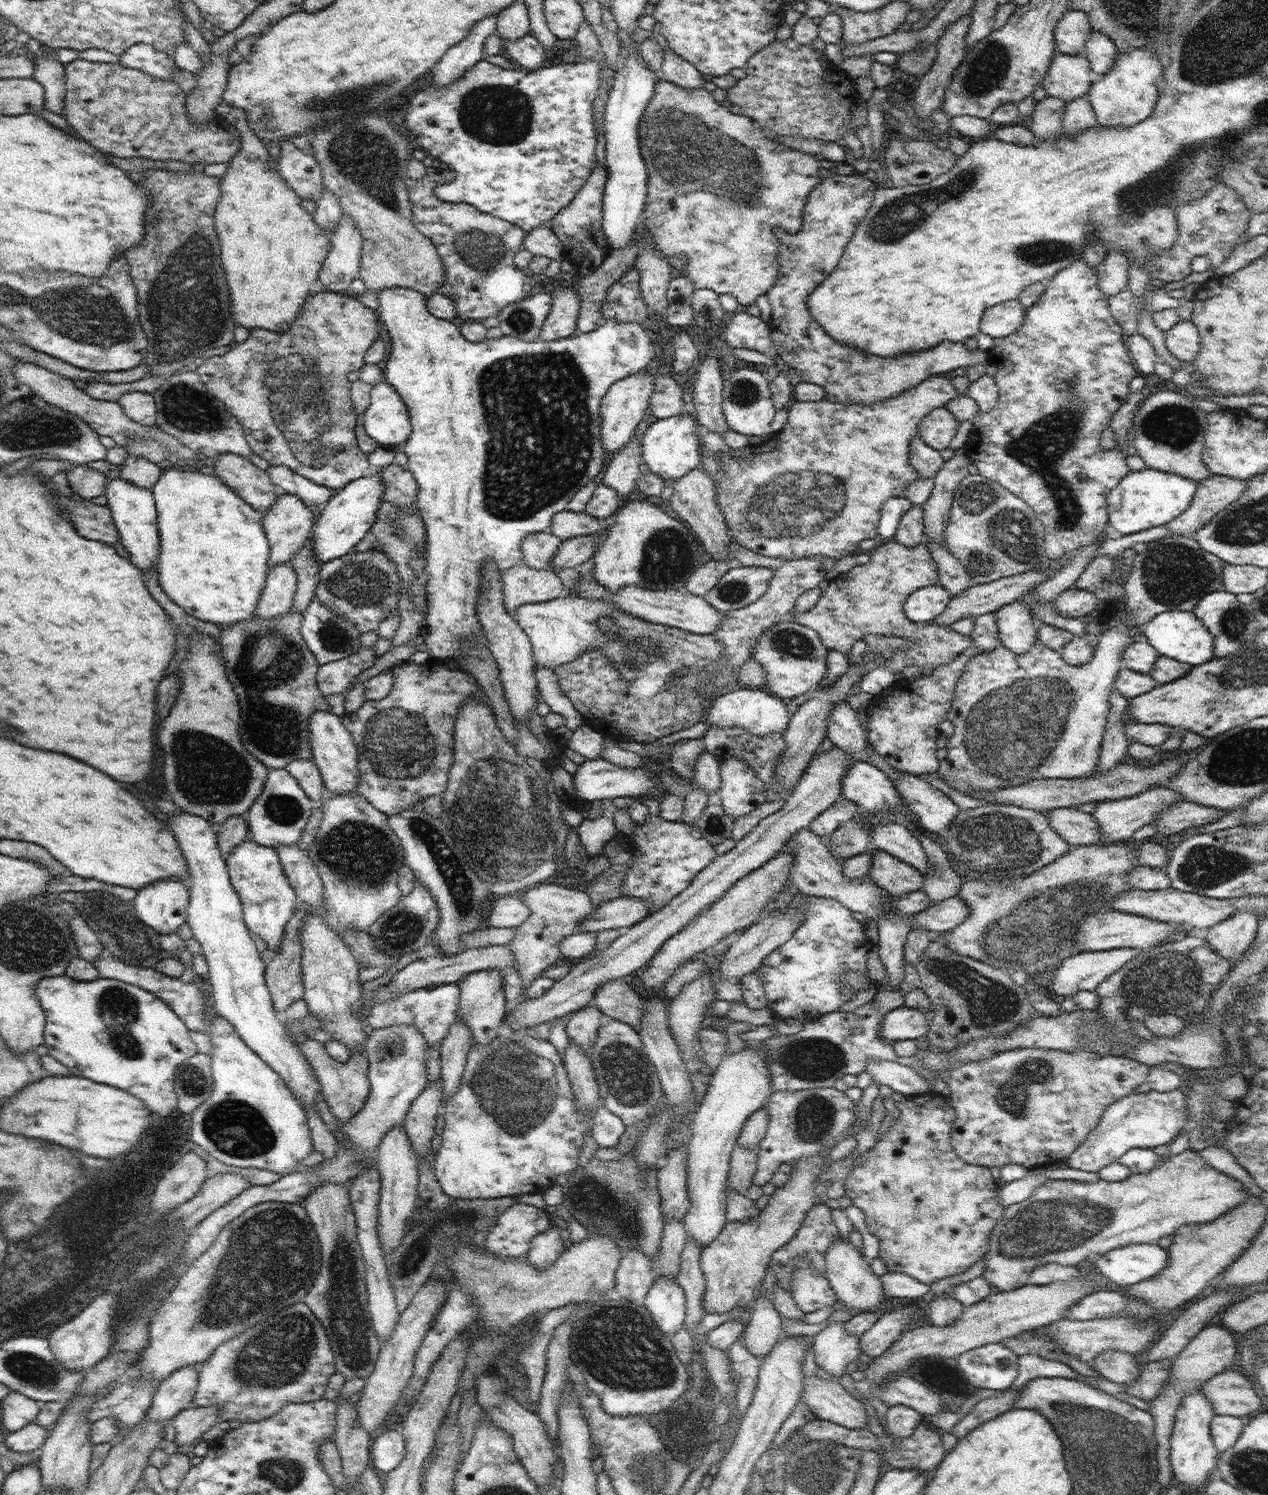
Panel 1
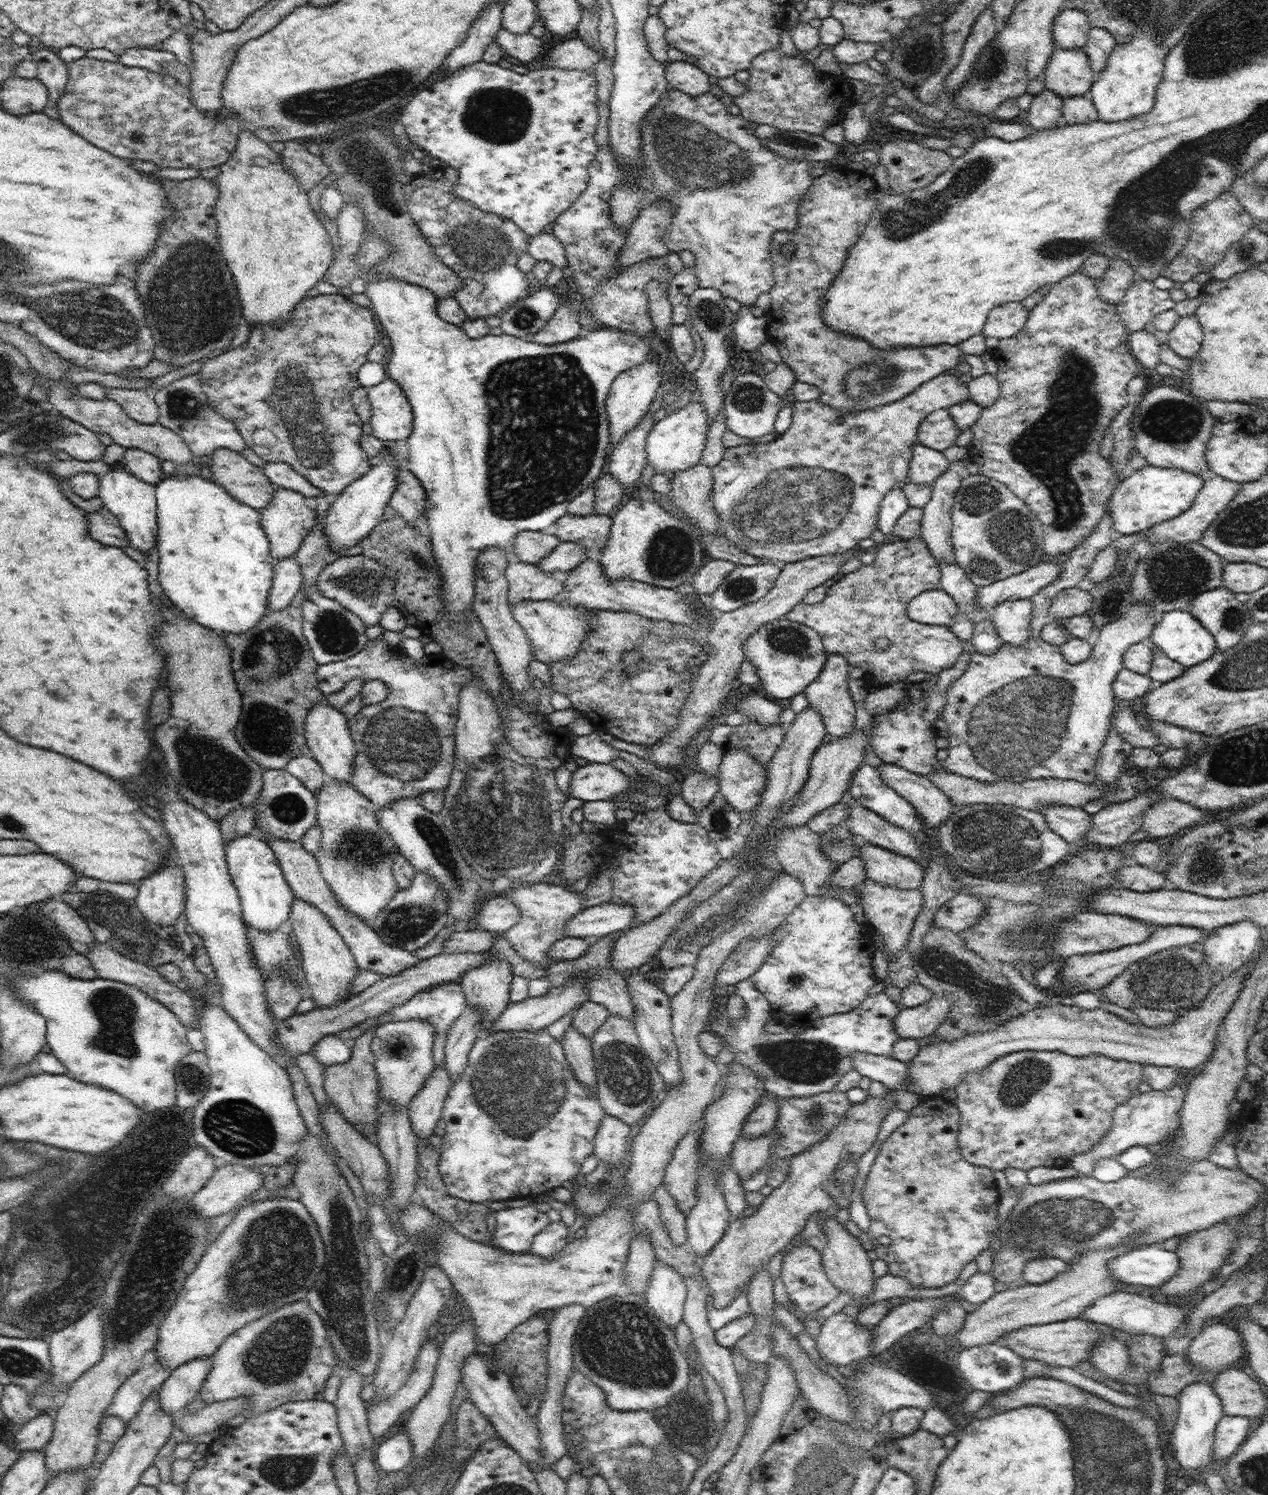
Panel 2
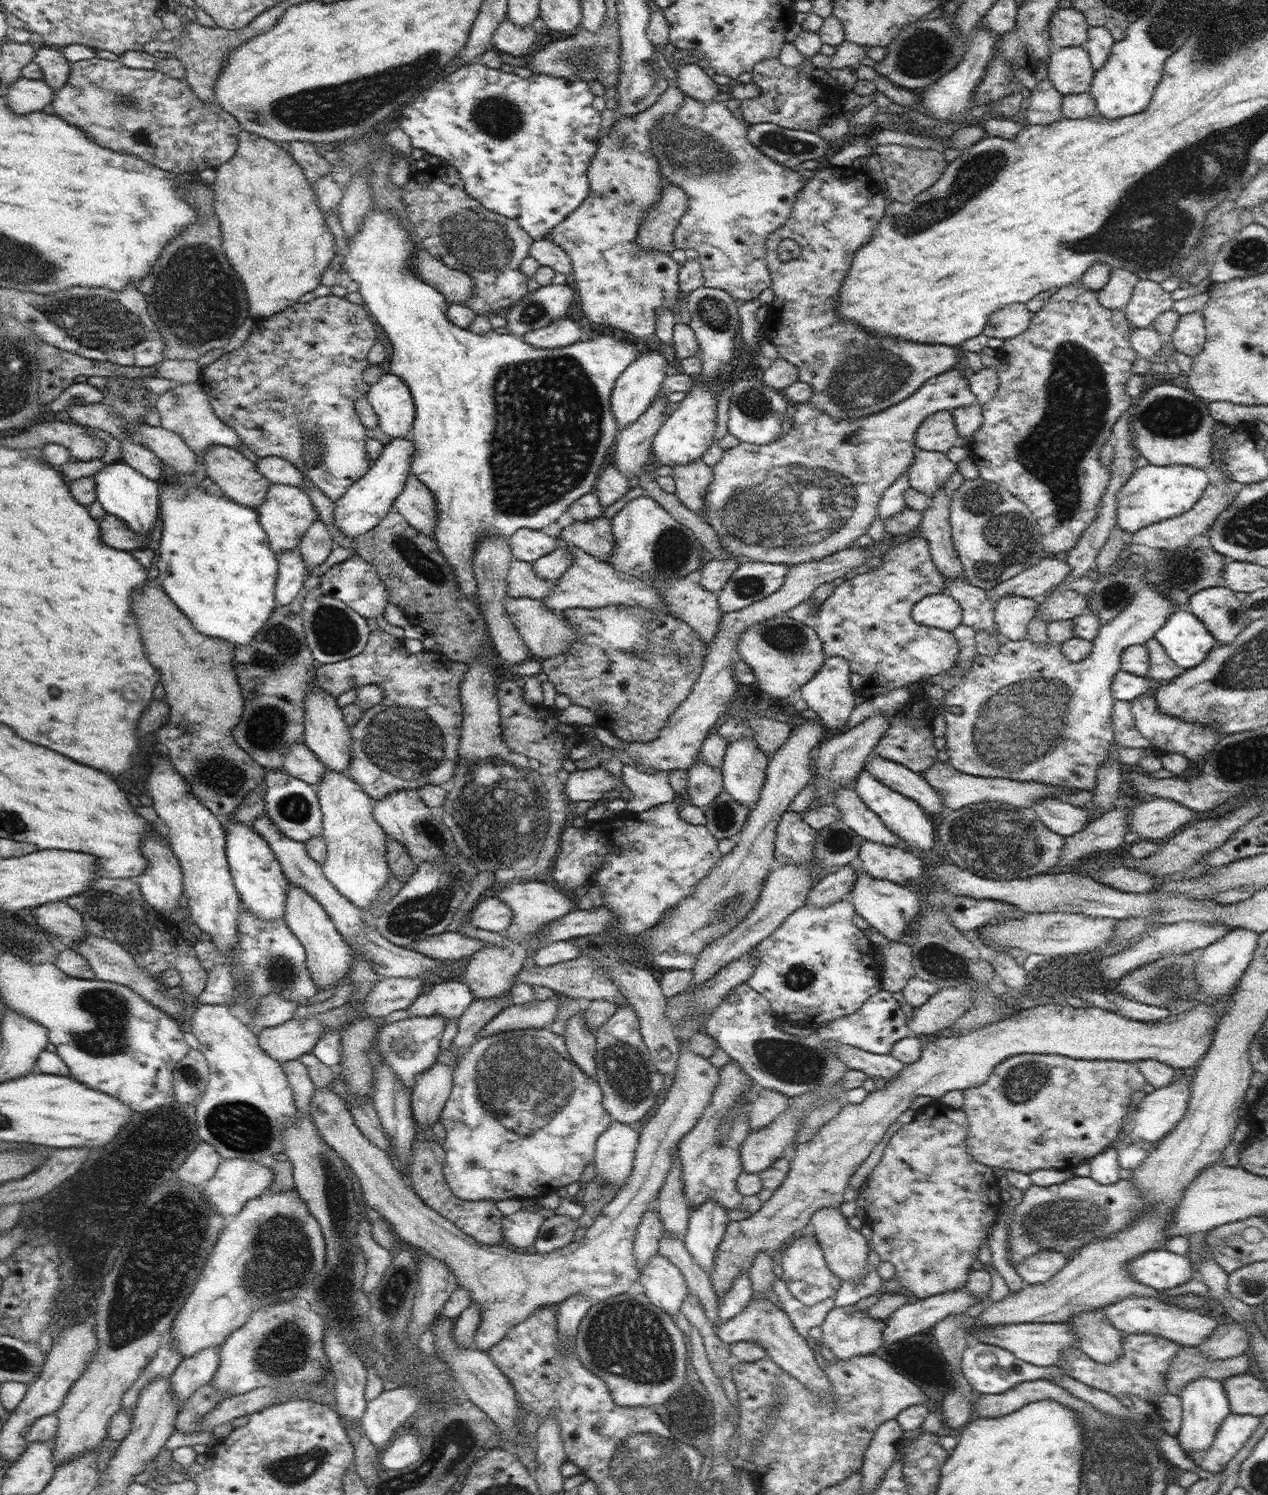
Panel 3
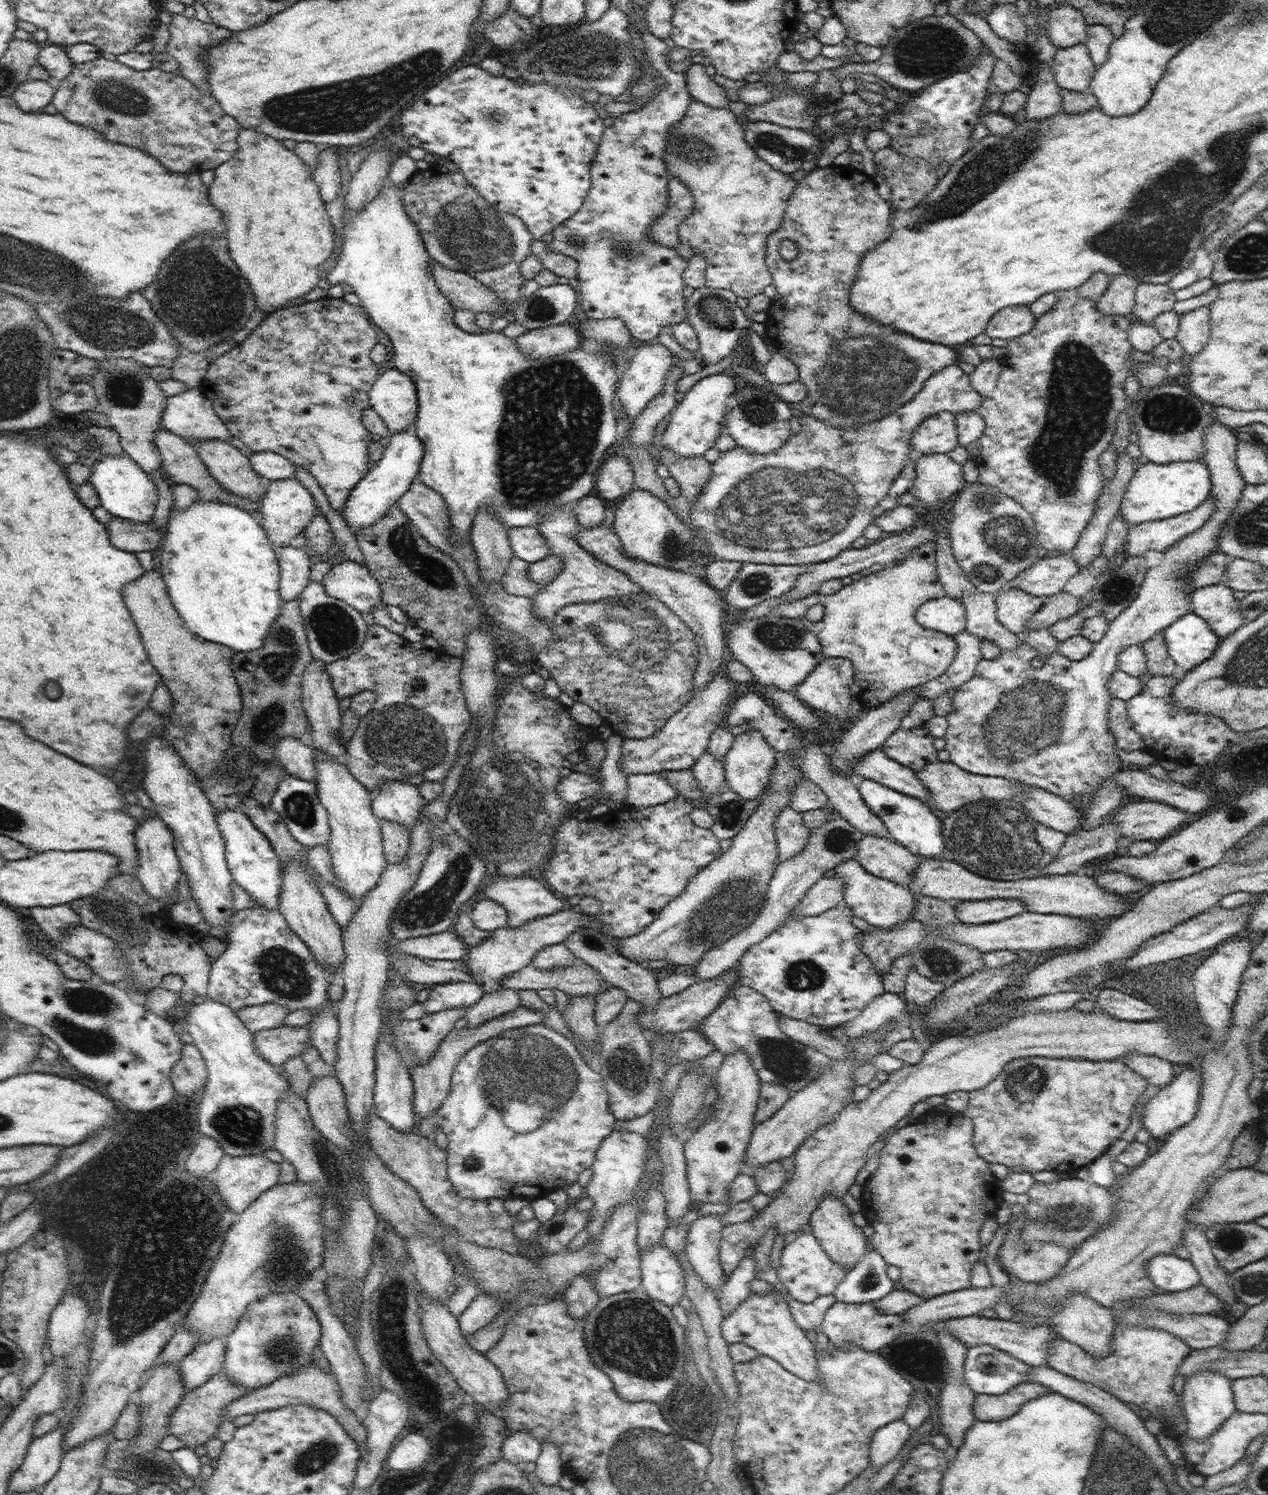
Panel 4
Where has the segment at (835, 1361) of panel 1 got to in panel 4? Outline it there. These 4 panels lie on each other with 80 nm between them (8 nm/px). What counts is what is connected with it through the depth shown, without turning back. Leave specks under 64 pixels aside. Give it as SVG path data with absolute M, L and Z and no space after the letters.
M837 1300L826 1311L820 1328L832 1345L843 1349L856 1345L874 1353L905 1332L905 1318L899 1314L881 1313L873 1302L852 1304Z

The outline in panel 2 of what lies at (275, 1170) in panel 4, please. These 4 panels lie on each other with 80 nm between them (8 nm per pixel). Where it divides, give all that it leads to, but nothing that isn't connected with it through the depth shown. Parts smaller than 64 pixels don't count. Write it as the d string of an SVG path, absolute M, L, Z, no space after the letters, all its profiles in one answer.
M222 1164L199 1192L194 1193L192 1202L202 1216L214 1218L243 1206L247 1198L264 1189L263 1184L262 1174L253 1170L253 1166Z

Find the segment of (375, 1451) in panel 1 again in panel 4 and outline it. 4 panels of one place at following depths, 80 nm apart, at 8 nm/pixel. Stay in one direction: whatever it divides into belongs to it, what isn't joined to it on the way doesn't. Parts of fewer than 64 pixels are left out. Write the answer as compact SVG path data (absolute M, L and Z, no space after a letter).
M418 1433L400 1437L388 1454L385 1466L408 1470L422 1466L430 1457L430 1442Z

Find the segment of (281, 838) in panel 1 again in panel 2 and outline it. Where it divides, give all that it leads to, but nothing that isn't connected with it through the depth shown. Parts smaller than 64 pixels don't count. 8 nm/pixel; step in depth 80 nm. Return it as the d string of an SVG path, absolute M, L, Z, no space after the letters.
M286 768L263 769L263 787L254 802L256 830L260 830L268 841L268 834L281 839L300 841L306 831L317 823L317 794L292 776Z

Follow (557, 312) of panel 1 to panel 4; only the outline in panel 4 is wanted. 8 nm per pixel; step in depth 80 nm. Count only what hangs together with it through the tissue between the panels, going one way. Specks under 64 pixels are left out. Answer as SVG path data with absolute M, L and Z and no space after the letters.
M575 320L554 327L528 329L515 339L524 356L544 358L576 350L584 340Z

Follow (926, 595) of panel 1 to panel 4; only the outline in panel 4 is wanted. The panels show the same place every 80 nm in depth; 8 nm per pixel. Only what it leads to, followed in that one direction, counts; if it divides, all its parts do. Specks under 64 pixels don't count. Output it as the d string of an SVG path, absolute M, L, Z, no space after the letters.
M944 596L933 598L918 607L915 619L927 629L953 637L966 628L966 609L959 599Z

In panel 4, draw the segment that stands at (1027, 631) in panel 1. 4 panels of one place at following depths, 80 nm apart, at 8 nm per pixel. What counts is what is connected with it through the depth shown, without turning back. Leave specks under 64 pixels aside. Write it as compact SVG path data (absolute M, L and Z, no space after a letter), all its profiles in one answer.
M1018 587L1002 589L997 594L997 619L1016 636L1022 635L1024 625L1028 624L1043 603L1039 597Z

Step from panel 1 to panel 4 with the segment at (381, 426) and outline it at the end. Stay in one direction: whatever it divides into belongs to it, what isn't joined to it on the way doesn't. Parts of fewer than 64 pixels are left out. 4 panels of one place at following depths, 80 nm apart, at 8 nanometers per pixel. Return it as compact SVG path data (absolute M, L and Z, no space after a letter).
M396 367L378 375L377 381L371 386L369 401L392 435L407 431L417 419L419 404L416 385L412 378L401 373Z

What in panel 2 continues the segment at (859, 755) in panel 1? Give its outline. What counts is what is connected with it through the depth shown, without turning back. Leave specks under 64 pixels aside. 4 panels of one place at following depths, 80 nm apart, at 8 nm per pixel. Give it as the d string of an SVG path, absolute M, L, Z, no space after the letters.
M828 654L819 677L806 688L806 699L809 706L815 708L821 716L827 728L827 734L834 739L841 739L856 732L854 726L854 704L857 697L852 696L848 687L848 676L851 667L849 662L841 654Z

